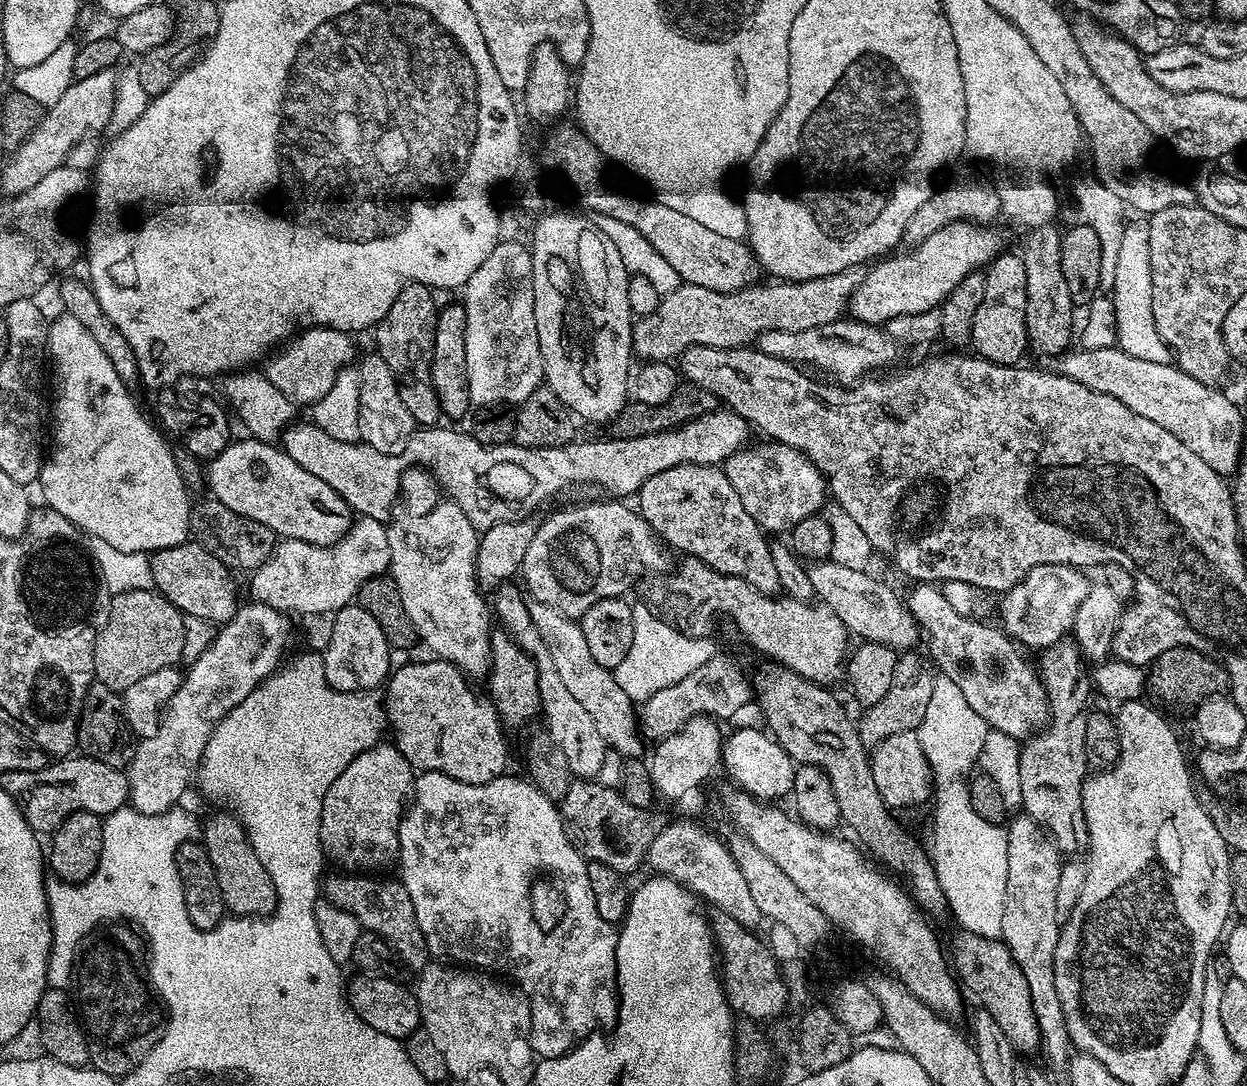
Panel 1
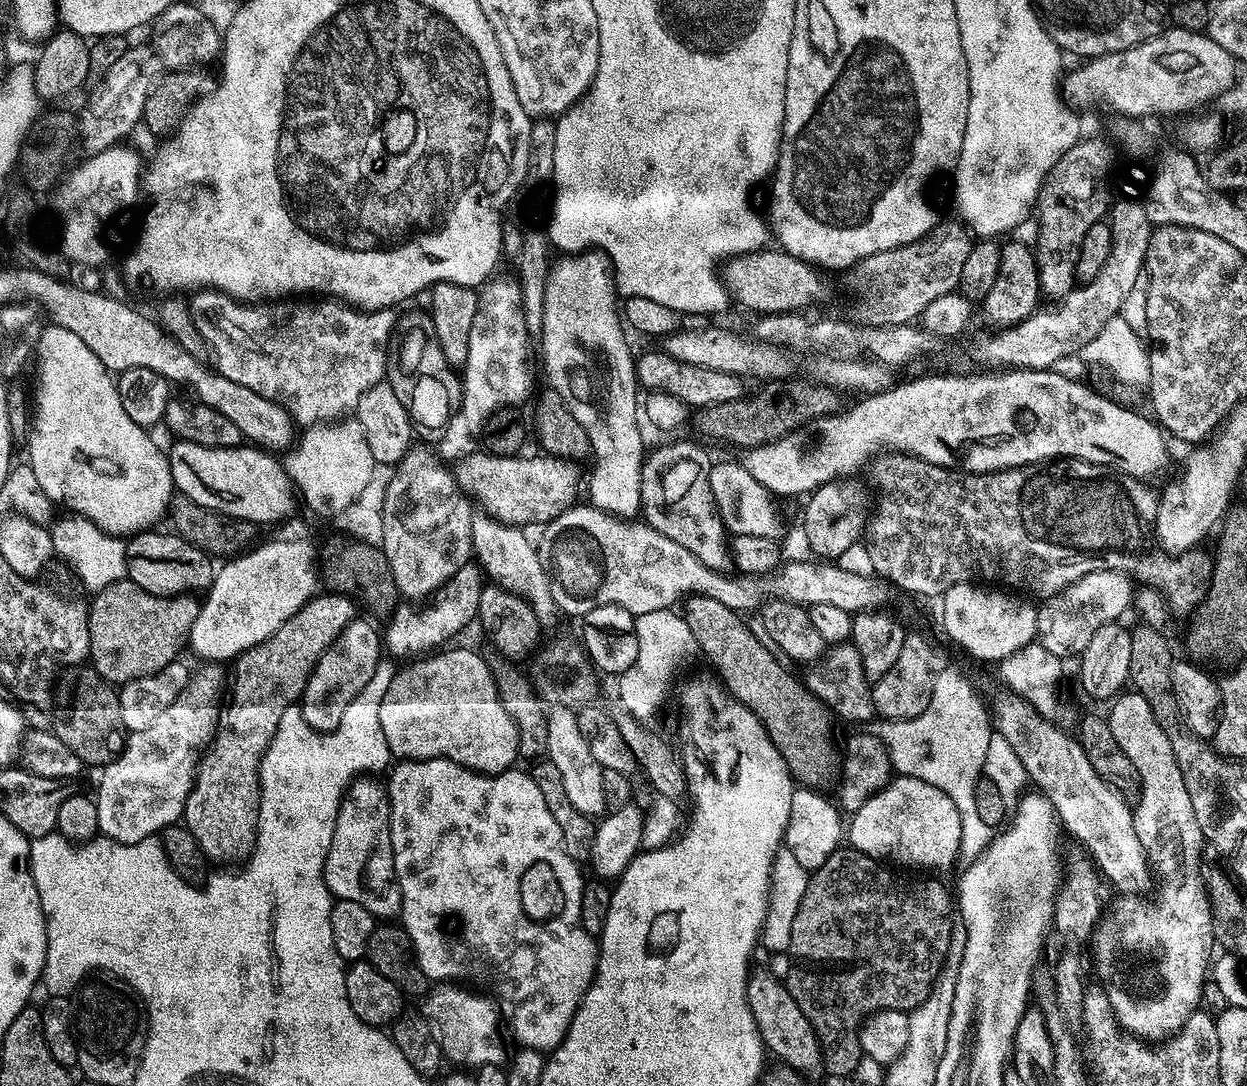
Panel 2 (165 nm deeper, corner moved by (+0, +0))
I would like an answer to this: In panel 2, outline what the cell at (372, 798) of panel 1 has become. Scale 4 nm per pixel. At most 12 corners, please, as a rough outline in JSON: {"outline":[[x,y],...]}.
{"outline":[[383,783],[340,803],[324,881],[377,918],[400,914]]}

